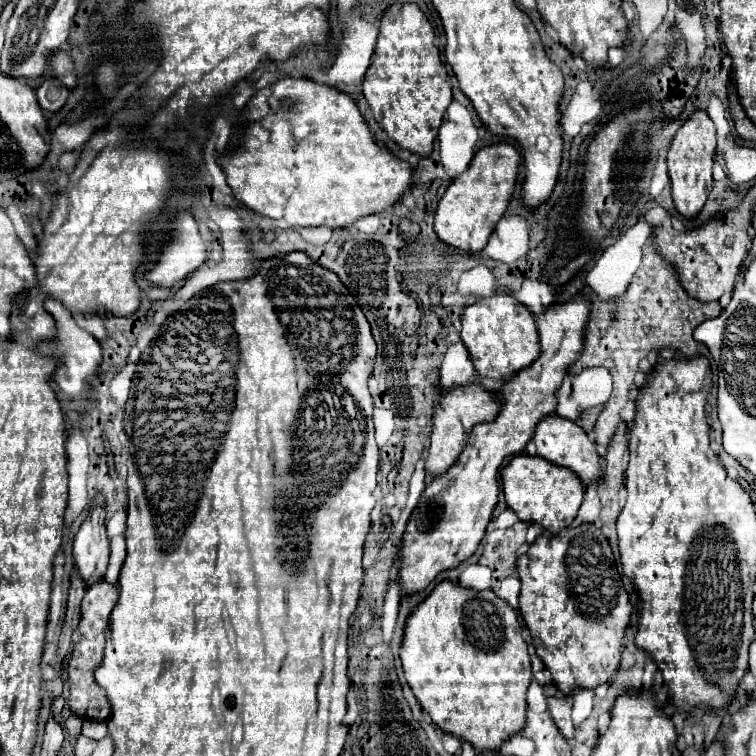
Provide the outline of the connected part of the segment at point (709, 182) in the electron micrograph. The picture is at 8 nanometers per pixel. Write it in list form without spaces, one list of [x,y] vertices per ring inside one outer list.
[[[696,110],[676,132],[668,150],[668,174],[672,182],[672,200],[684,218],[696,218],[714,186],[712,164],[716,156],[716,128],[706,112]]]

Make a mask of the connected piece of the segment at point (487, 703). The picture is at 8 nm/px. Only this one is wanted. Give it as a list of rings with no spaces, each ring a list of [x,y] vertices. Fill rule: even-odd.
[[[448,580],[440,582],[432,590],[432,594],[408,618],[406,632],[404,632],[404,642],[402,642],[402,648],[400,648],[400,658],[402,658],[402,668],[404,668],[406,682],[412,688],[416,700],[430,714],[432,724],[436,728],[440,728],[444,734],[458,736],[460,740],[472,744],[476,752],[486,752],[486,750],[500,750],[500,746],[508,738],[512,738],[514,734],[518,734],[524,728],[524,724],[526,724],[526,690],[528,690],[530,682],[534,680],[532,678],[532,670],[530,670],[530,652],[528,652],[528,644],[524,642],[524,638],[520,634],[520,624],[518,624],[516,612],[504,600],[500,600],[492,590],[476,592],[476,590],[470,590],[470,588],[462,588],[460,584],[448,582]]]

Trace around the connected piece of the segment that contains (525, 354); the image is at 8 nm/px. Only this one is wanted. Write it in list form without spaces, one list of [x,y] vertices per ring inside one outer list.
[[[494,294],[464,308],[460,336],[470,352],[476,372],[486,378],[508,380],[540,356],[536,320],[532,312],[528,312],[528,308],[522,306],[512,294]]]

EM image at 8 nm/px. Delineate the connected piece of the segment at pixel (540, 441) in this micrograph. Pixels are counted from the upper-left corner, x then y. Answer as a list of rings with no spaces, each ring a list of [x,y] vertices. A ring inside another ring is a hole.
[[[556,414],[546,416],[538,426],[536,426],[536,434],[534,434],[534,444],[538,448],[538,456],[542,456],[544,460],[556,464],[556,466],[564,466],[570,468],[574,474],[578,474],[578,478],[582,480],[584,488],[590,484],[596,484],[604,478],[602,472],[602,462],[600,462],[600,454],[596,450],[596,446],[592,444],[592,440],[586,436],[586,432],[576,424],[570,422],[566,418],[560,418]]]

